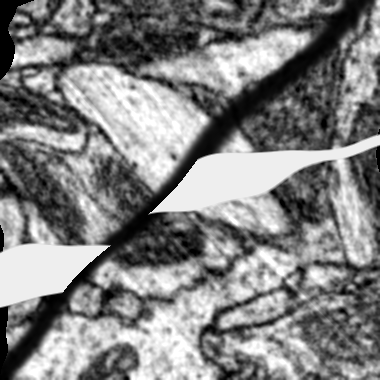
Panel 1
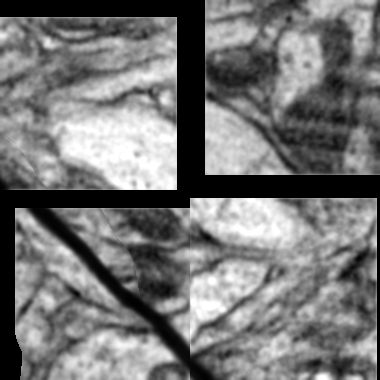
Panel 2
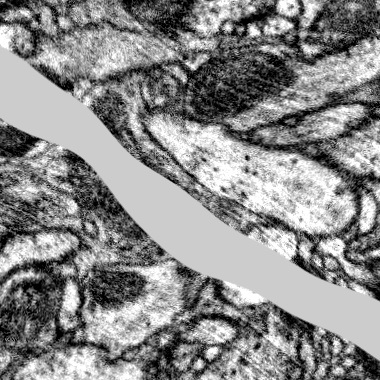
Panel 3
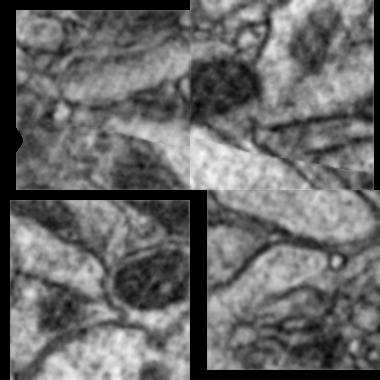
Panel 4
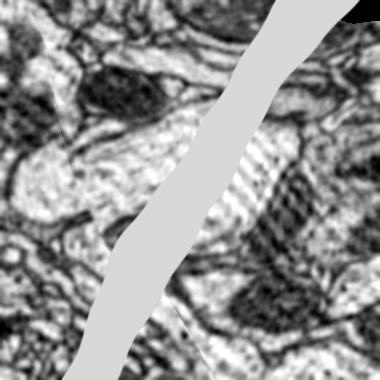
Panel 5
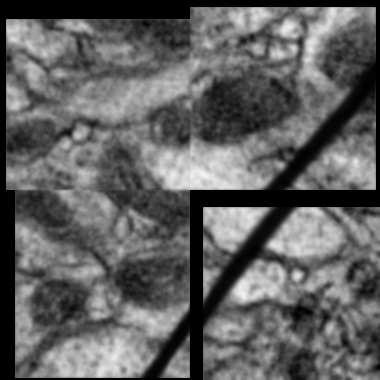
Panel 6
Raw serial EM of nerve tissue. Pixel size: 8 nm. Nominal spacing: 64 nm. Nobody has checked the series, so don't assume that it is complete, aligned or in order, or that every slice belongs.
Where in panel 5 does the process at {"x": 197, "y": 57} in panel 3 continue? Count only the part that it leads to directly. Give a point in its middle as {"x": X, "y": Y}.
{"x": 170, "y": 86}

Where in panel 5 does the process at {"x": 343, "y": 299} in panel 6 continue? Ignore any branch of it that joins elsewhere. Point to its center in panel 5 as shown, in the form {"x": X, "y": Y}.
{"x": 11, "y": 256}

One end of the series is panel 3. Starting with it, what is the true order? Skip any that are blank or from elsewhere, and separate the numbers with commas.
3, 6, 4, 5, 2, 1

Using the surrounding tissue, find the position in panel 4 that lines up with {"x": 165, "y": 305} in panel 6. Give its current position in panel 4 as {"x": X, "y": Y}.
{"x": 163, "y": 305}

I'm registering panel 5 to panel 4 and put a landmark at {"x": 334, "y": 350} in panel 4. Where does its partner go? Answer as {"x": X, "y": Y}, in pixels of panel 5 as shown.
{"x": 62, "y": 335}

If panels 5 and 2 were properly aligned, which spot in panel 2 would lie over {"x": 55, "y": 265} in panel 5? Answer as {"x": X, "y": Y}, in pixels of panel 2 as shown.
{"x": 276, "y": 298}

